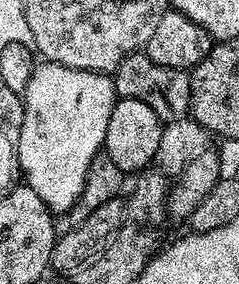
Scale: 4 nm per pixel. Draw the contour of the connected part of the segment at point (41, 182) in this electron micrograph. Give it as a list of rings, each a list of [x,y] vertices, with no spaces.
[[[45,60],[35,65],[32,80],[28,80],[24,95],[24,124],[20,128],[18,164],[24,175],[25,185],[30,186],[32,192],[36,192],[36,196],[40,196],[40,200],[44,200],[46,207],[55,215],[65,215],[72,204],[76,204],[92,160],[106,145],[108,116],[112,116],[115,101],[114,79],[109,74],[68,68],[64,64]]]

